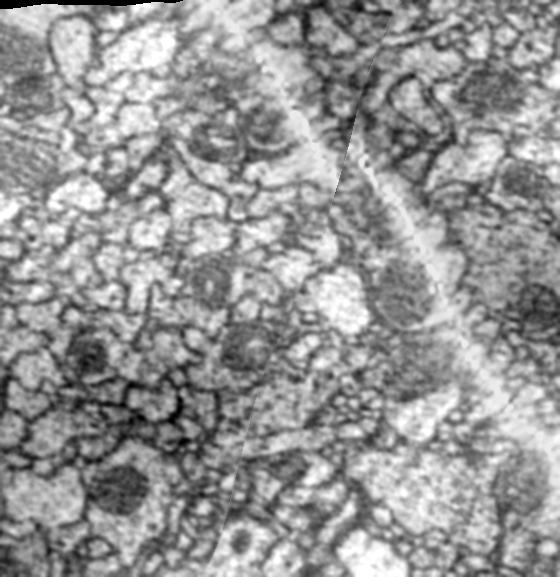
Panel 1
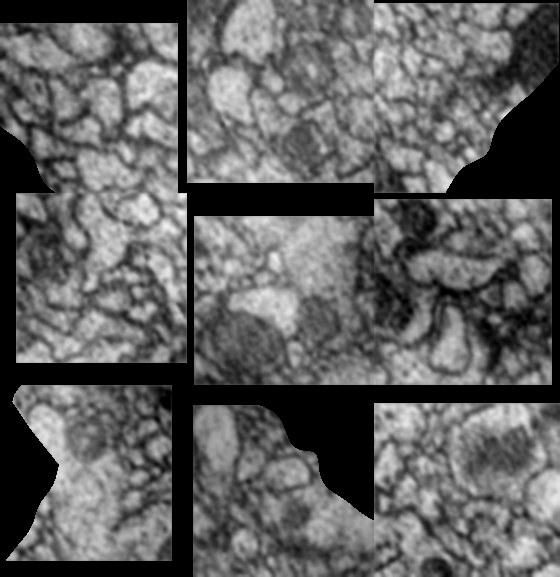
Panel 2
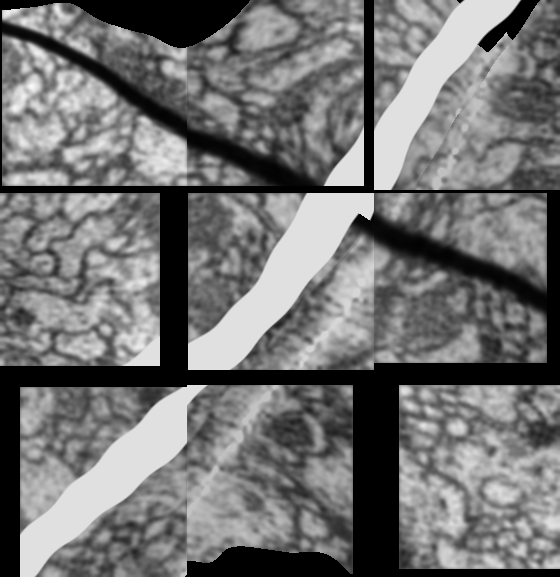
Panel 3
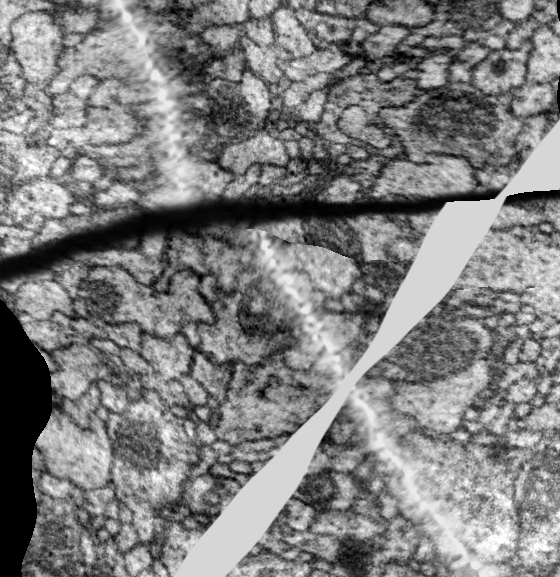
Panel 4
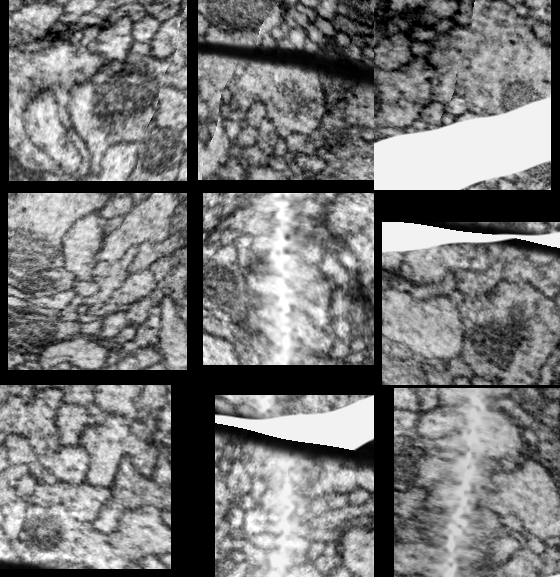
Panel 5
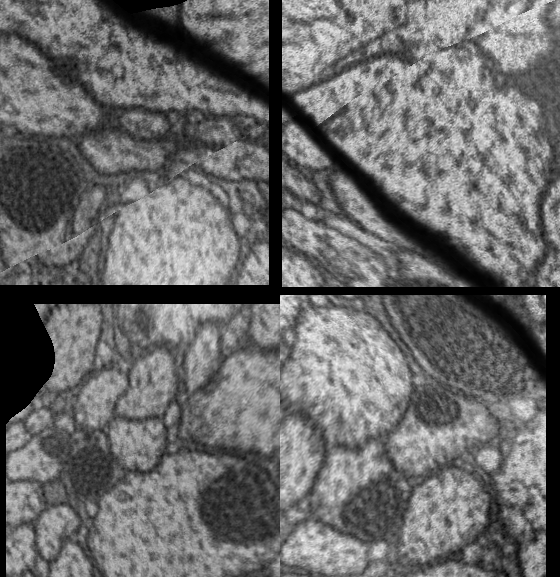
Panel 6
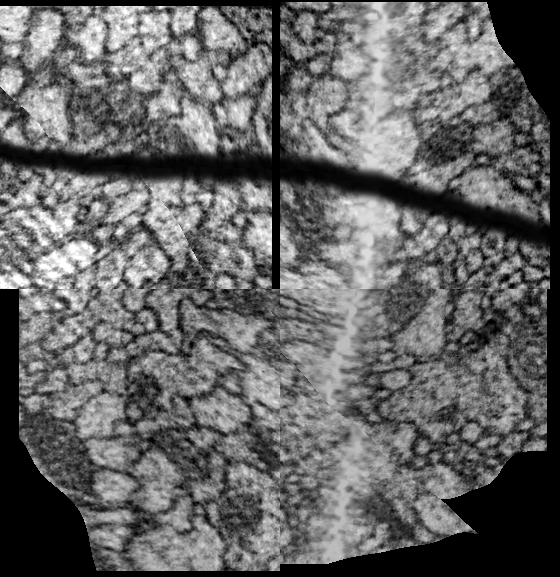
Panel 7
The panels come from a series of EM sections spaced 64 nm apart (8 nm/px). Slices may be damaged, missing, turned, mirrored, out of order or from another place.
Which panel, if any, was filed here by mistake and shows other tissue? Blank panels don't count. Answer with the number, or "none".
6

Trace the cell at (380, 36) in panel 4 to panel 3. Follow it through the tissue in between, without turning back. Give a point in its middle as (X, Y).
(415, 43)

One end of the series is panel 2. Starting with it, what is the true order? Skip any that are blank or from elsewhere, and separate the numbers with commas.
2, 5, 1, 4, 7, 3

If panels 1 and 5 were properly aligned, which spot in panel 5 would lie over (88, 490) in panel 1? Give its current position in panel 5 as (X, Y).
(466, 332)

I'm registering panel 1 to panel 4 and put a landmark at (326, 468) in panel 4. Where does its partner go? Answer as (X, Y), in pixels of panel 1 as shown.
(298, 447)

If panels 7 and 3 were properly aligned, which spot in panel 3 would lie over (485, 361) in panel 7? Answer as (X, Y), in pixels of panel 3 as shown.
(551, 458)

